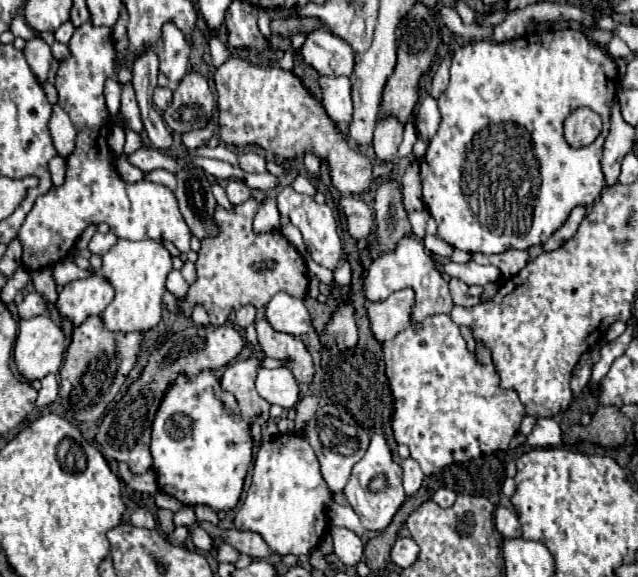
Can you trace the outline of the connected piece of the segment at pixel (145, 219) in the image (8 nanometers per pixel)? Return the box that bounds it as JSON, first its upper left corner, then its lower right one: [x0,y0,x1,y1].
[18,22,190,270]

